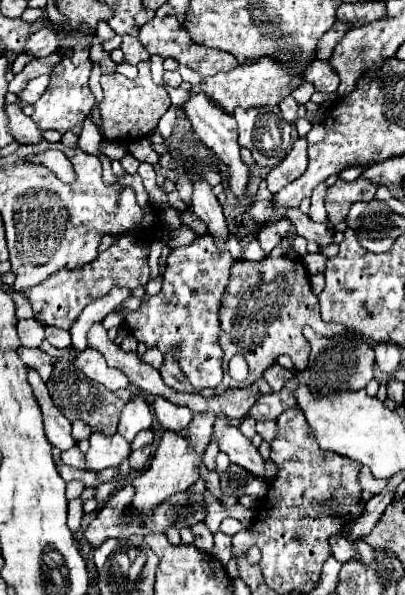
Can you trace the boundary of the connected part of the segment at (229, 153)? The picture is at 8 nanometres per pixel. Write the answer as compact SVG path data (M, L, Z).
M191 91L191 99L185 103L185 113L195 129L195 133L199 135L199 139L221 159L221 163L225 163L229 167L229 189L235 197L245 197L245 189L249 185L249 167L241 161L239 157L239 143L237 143L237 123L233 119L233 115L227 115L223 109L219 109L213 101L207 99L207 95L203 93L193 93Z

